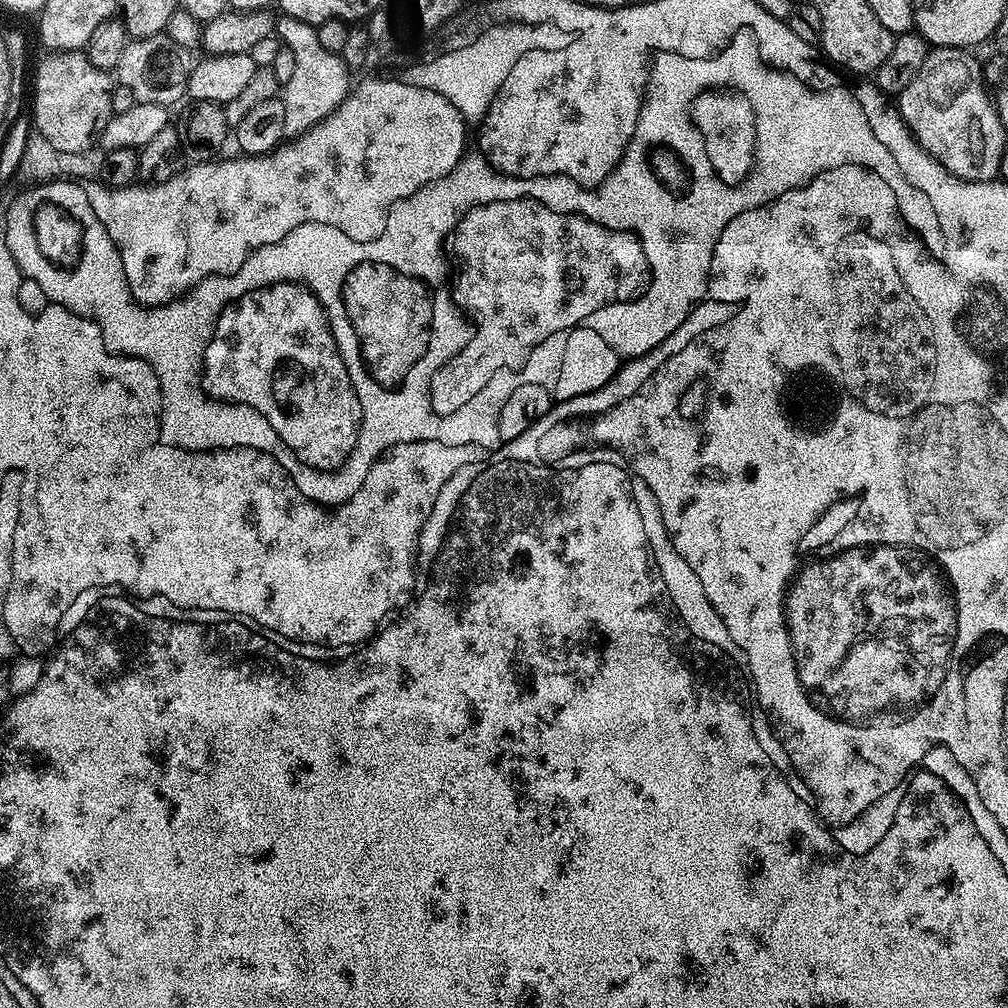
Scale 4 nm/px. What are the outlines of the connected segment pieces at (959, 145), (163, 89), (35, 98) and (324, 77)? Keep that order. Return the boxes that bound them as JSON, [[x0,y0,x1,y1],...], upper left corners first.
[[898,48,1006,180],[118,34,194,106],[30,51,113,148],[274,15,350,140]]

